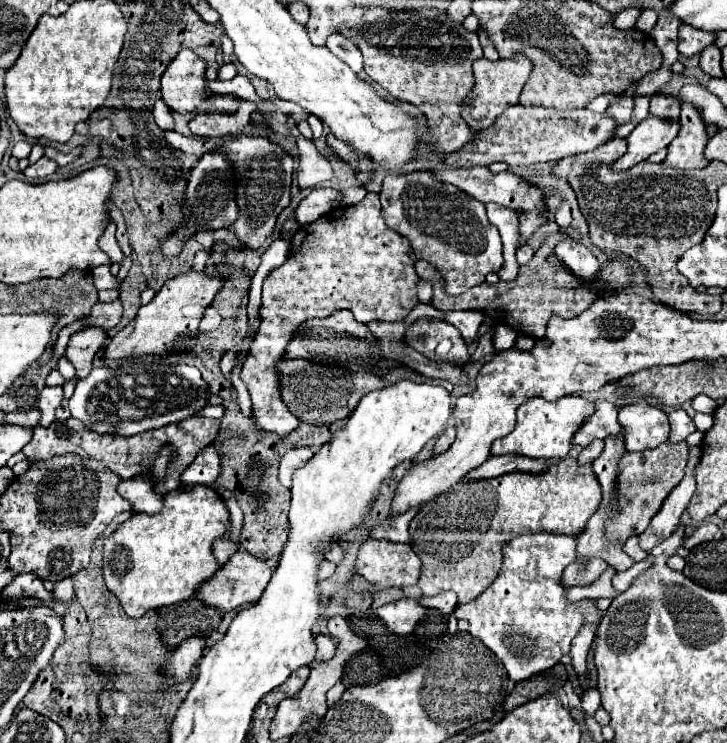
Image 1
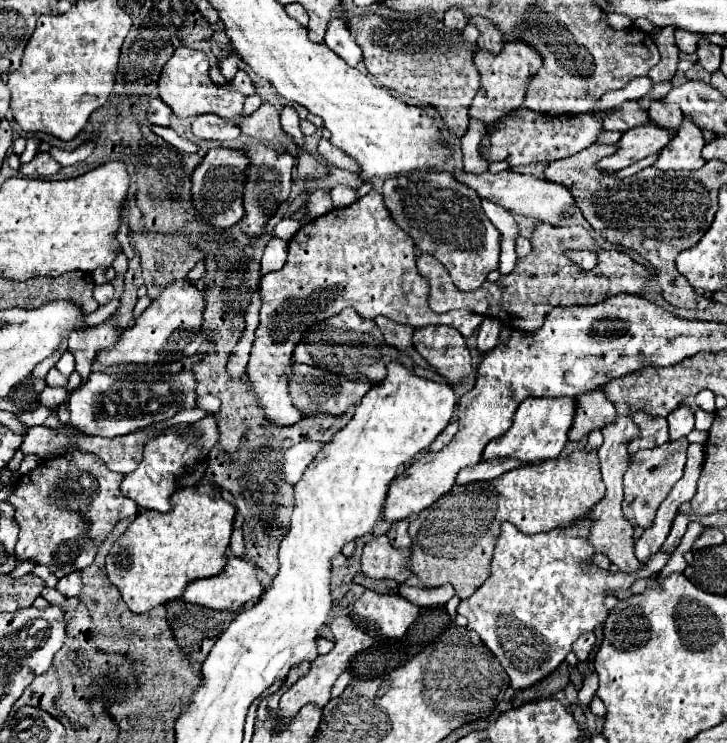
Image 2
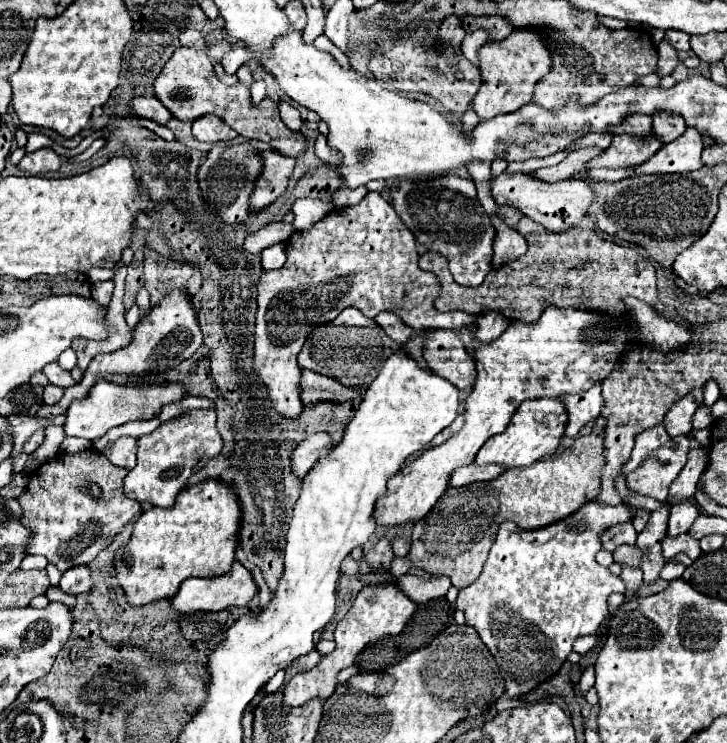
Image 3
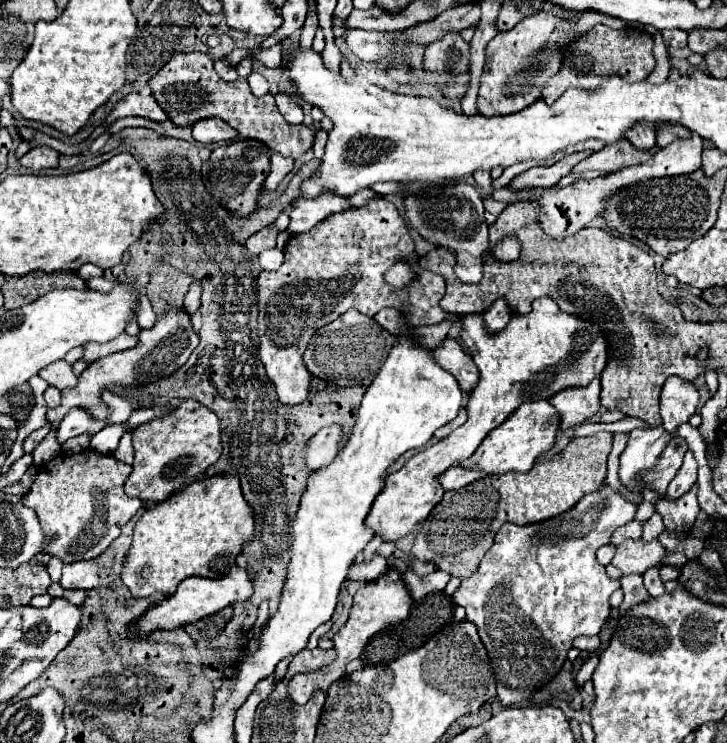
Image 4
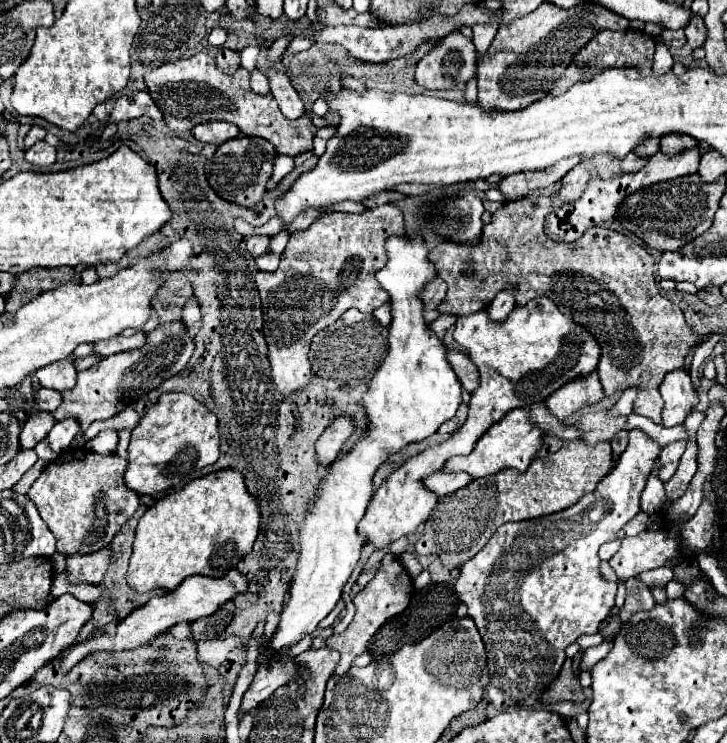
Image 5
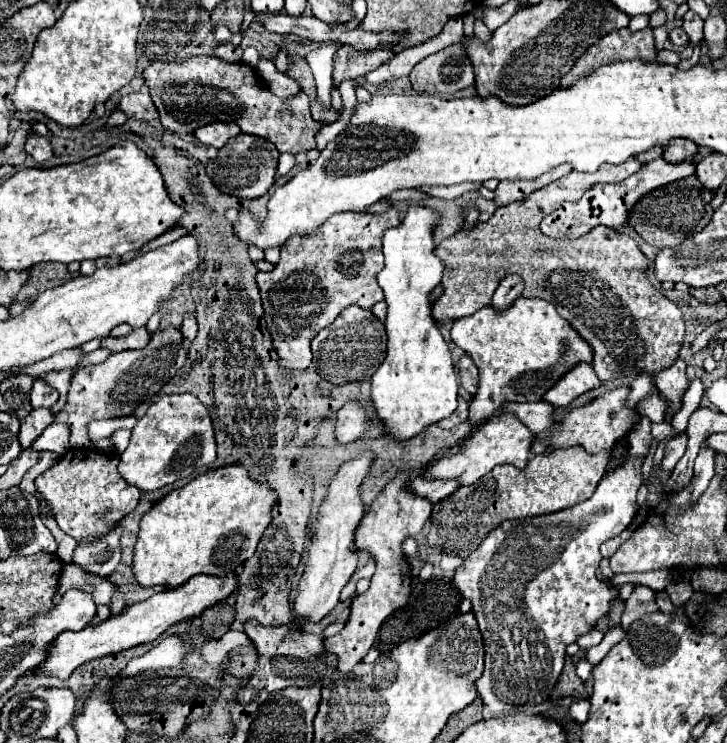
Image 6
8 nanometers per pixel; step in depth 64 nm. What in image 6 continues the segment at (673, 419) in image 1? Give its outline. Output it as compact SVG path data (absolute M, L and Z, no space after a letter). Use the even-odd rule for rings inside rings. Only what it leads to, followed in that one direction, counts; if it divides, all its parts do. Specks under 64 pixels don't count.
M682 358L674 360L672 366L660 370L656 374L656 386L660 390L660 394L664 394L670 404L672 410L670 414L674 414L680 408L680 400L682 400L682 392L688 388L688 380L686 380L686 362Z

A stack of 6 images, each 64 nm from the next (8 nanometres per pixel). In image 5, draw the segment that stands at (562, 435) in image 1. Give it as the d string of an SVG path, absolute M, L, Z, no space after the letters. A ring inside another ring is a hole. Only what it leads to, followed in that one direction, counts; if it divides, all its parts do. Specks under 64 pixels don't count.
M514 408L482 434L482 438L476 442L474 450L468 456L454 456L446 460L442 472L466 472L472 480L490 476L502 468L516 468L520 472L526 472L528 464L534 460L540 446L542 446L542 430L530 422L528 408L526 410Z

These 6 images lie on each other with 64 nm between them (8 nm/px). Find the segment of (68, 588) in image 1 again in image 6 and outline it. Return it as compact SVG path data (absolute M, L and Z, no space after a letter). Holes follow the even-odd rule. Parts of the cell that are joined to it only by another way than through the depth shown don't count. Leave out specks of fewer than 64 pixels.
M122 522L110 528L108 536L94 536L94 540L82 540L74 552L74 562L86 572L98 576L110 576L120 562L120 536Z

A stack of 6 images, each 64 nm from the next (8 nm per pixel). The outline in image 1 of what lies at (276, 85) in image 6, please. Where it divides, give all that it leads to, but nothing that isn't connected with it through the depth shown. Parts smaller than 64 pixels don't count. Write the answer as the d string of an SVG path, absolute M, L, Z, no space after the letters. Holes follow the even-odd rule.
M286 116L286 128L290 130L290 134L296 138L298 144L298 184L300 188L308 188L308 186L318 186L324 178L332 178L332 166L330 160L326 160L310 140L306 140L298 128L296 128L296 120L292 116Z

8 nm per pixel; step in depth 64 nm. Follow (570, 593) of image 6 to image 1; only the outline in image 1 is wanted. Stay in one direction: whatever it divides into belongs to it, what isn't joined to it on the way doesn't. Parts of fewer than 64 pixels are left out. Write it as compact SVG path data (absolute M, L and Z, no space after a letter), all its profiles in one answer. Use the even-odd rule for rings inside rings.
M636 402L622 406L618 420L626 428L626 448L648 450L668 440L668 416L658 406ZM530 534L530 536L514 536L514 538L510 538L510 540L502 546L502 568L500 568L500 572L498 572L498 578L492 582L490 588L486 588L486 592L482 592L482 596L478 596L480 604L478 604L478 600L472 600L470 604L458 606L456 612L454 612L456 618L464 618L464 620L470 622L468 632L470 632L472 636L480 638L480 640L500 658L500 662L502 662L504 668L508 670L510 680L516 682L516 684L518 684L518 682L524 682L524 680L530 680L532 676L536 676L536 674L540 674L540 672L546 672L546 670L550 670L552 666L556 666L556 664L560 662L560 658L570 652L570 642L572 642L574 636L580 632L580 628L582 628L584 624L600 624L600 620L602 620L602 612L600 612L600 608L596 606L596 600L584 598L584 600L578 600L578 602L570 602L568 596L566 596L568 586L562 582L562 574L564 574L566 566L572 564L572 562L578 558L578 552L576 552L576 556L572 556L572 546L570 546L568 536L576 536L576 534ZM649 554L646 559L641 562L635 563L632 568L629 568L628 570L623 572L617 572L612 579L612 585L614 589L617 592L624 592L625 590L627 590L635 580L635 578L642 572L648 570L651 567L652 563L653 559Z

